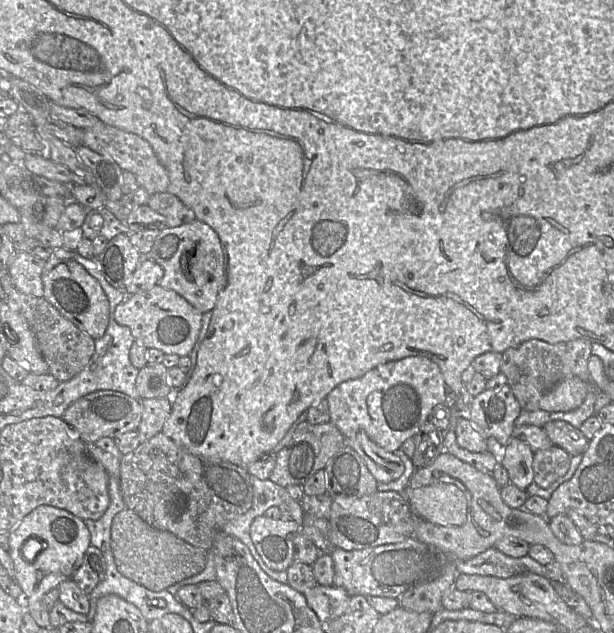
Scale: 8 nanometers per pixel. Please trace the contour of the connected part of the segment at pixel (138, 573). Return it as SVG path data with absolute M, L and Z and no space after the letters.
M128 508L117 513L111 524L111 547L117 570L126 578L154 592L201 573L207 563L207 551L195 547L170 532L144 522Z

